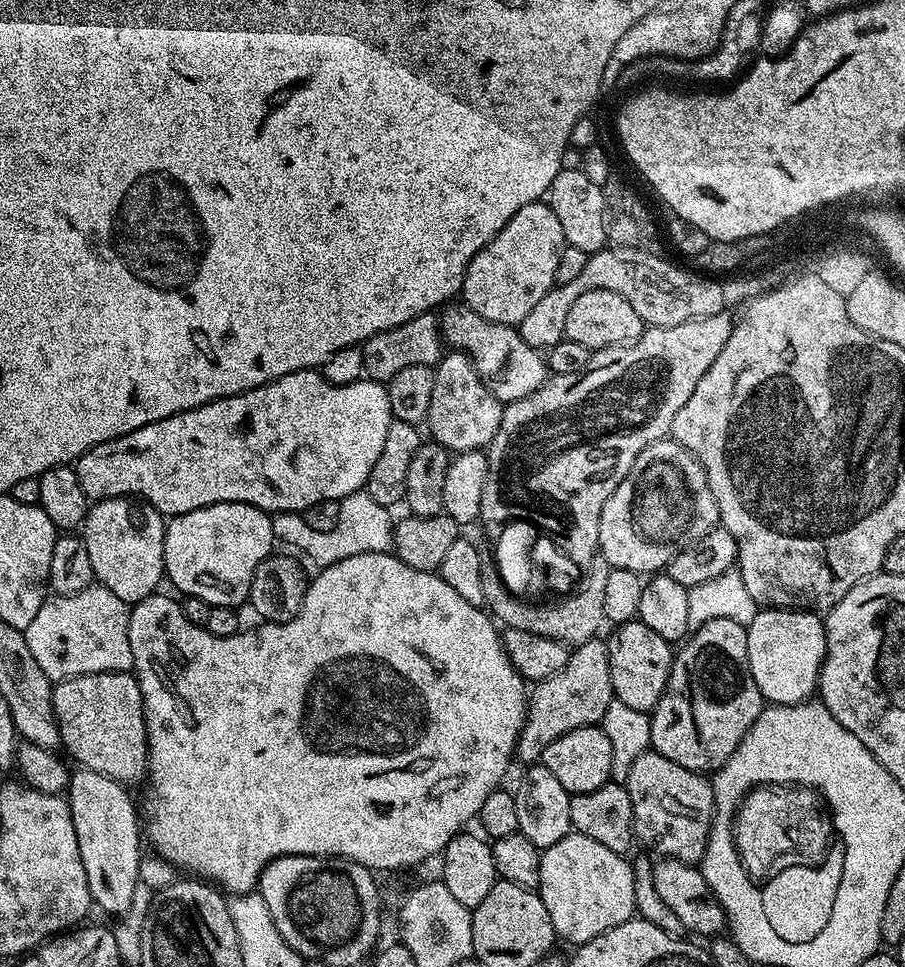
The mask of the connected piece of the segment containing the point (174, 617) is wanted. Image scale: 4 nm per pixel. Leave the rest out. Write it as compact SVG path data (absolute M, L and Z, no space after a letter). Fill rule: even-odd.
M391 551L367 552L366 554L354 554L354 558L342 558L342 562L334 562L329 568L320 568L317 576L311 577L308 589L304 595L302 606L294 618L290 618L284 624L273 624L271 622L261 623L261 628L252 628L235 632L230 638L214 638L199 623L196 624L180 609L176 600L168 596L153 594L137 604L131 605L128 614L128 633L130 634L130 650L132 651L131 667L138 686L142 690L142 702L144 703L144 721L146 722L146 734L148 735L148 755L150 757L150 788L144 796L144 808L142 804L142 832L150 843L156 847L156 852L164 860L185 868L185 873L196 878L203 878L213 885L219 886L228 894L243 894L253 891L257 887L260 875L264 867L271 860L277 860L283 856L334 856L345 860L353 860L362 866L371 868L377 873L396 872L399 868L412 868L431 856L439 857L444 847L454 839L458 833L465 831L468 824L479 817L482 804L490 794L501 787L500 779L508 772L508 763L513 763L516 754L516 743L520 737L520 731L524 725L524 715L528 712L529 693L524 692L526 681L523 676L514 670L510 658L504 649L501 629L497 621L483 607L466 602L466 598L460 597L452 587L435 571L425 570L419 572L406 562L402 562Z

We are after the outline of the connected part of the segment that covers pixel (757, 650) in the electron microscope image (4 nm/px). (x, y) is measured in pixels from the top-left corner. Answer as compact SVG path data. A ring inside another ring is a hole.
M766 608L757 611L754 622L748 629L748 665L754 682L758 682L758 690L764 695L769 705L803 704L808 696L817 691L820 683L820 667L826 654L826 638L824 622L817 613L791 608Z

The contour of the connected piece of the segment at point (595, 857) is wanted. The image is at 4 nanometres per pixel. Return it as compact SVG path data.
M574 831L562 838L562 842L554 842L554 846L541 851L538 891L546 906L546 914L550 914L550 922L554 922L554 930L561 941L569 940L572 946L579 946L633 919L636 910L634 874L632 864L624 860L627 859L621 853L606 850L606 846L594 842L594 838L586 838L586 834Z

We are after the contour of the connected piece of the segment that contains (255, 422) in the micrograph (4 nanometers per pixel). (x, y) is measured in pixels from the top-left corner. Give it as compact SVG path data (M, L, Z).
M307 368L286 374L282 378L272 380L257 388L251 388L237 396L227 396L221 400L212 400L200 408L191 408L185 412L174 414L165 420L142 426L130 434L120 436L105 444L94 446L88 452L80 455L74 467L78 474L78 482L82 482L82 490L89 501L109 500L115 496L139 498L143 503L153 504L165 517L181 516L190 510L205 508L211 504L222 502L242 502L255 508L260 508L269 514L277 512L295 512L303 514L308 507L327 499L341 501L345 496L361 491L370 478L370 470L374 462L378 462L378 454L382 454L382 445L386 443L386 430L390 430L394 417L388 401L388 390L383 383L361 378L350 382L346 386L332 384L319 371Z

